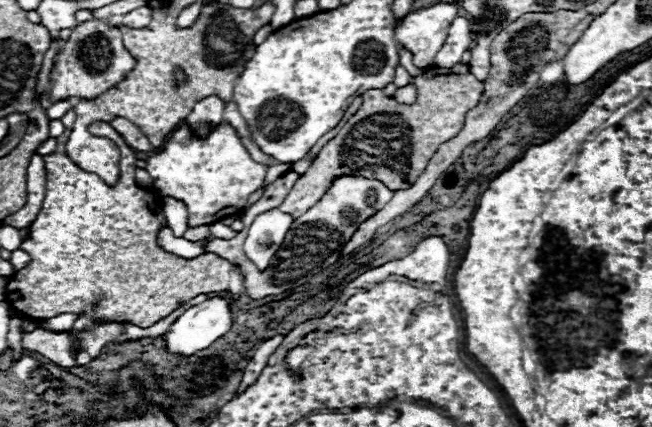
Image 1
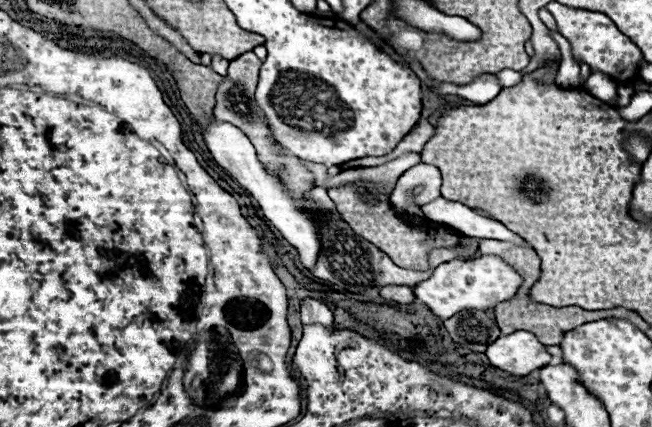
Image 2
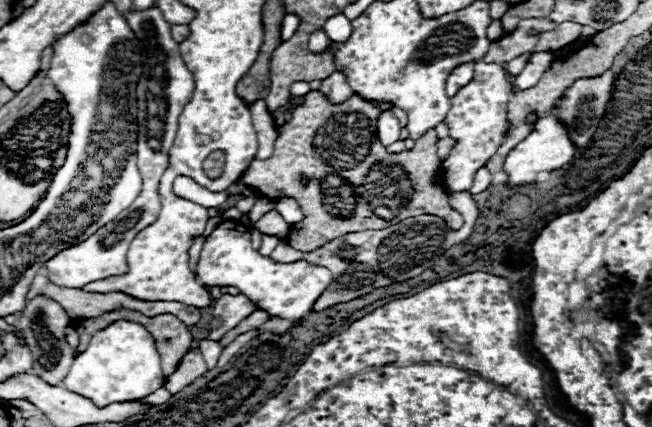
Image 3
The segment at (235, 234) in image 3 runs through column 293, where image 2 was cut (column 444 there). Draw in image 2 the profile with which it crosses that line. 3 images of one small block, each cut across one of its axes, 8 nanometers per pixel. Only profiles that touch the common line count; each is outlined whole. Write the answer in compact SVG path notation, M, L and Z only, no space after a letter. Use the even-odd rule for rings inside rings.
M476 256L472 260L450 260L436 266L432 276L416 286L414 294L438 318L448 320L462 310L494 310L500 302L512 300L522 282L520 274L500 256Z

